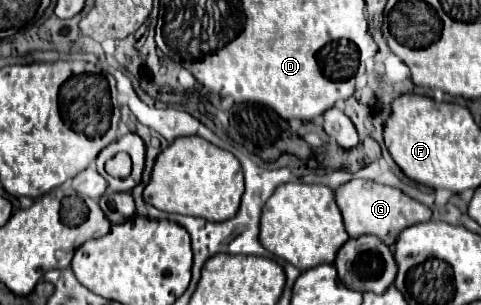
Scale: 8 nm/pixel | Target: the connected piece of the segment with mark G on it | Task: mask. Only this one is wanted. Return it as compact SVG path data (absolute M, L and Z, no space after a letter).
M352 179L344 183L342 187L338 187L336 203L342 211L344 225L350 237L360 237L360 235L370 233L370 235L380 237L386 245L394 245L404 229L416 223L424 223L432 217L432 211L426 205L408 197L404 191L374 183L374 181L366 181L366 179Z

